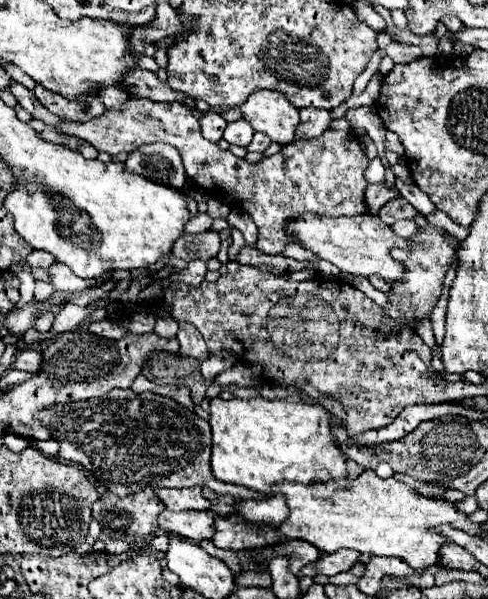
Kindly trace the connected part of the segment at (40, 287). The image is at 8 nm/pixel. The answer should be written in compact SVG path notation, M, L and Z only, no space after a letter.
M36 281L36 291L34 291L34 299L36 301L46 301L52 293L54 293L54 285L52 283Z

